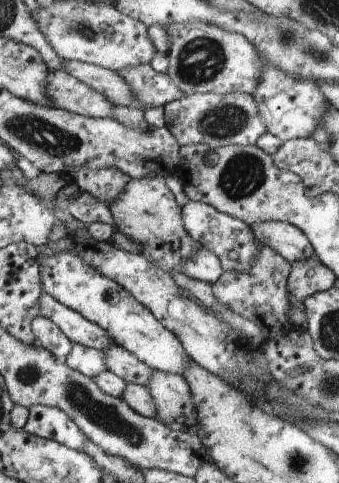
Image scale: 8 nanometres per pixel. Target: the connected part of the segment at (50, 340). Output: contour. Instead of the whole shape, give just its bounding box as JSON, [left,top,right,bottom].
[32,316,74,359]

